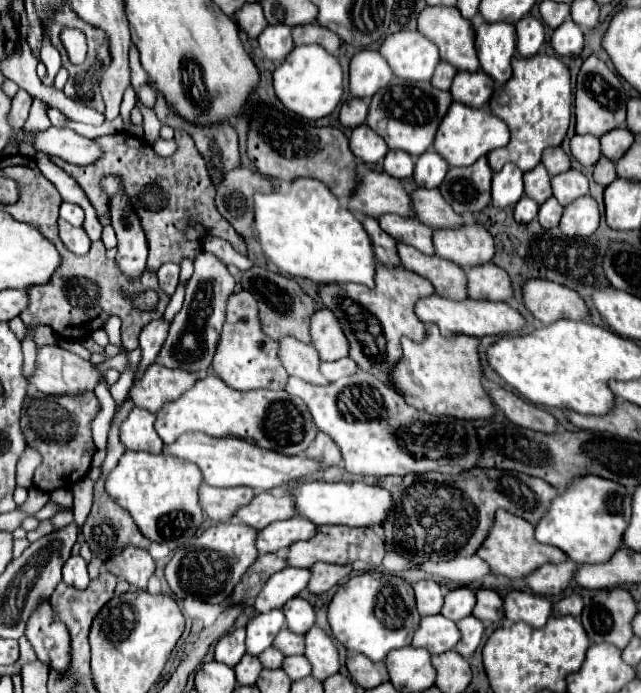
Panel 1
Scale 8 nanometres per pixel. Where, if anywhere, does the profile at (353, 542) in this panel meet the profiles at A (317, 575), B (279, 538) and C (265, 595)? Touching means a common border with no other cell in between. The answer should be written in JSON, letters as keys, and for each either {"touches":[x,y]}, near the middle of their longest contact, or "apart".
{"A":{"touches":[330,563]},"B":{"touches":[301,540]},"C":{"touches":[298,567]}}

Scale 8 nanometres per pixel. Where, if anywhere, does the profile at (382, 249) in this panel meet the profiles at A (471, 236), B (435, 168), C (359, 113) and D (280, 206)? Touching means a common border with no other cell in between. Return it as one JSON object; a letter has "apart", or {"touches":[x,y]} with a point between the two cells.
{"A":"apart","B":"apart","C":"apart","D":{"touches":[368,237]}}

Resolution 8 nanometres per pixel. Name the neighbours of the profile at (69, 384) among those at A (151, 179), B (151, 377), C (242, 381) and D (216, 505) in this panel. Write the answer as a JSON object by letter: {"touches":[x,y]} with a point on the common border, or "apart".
{"A":"apart","B":"apart","C":"apart","D":"apart"}

